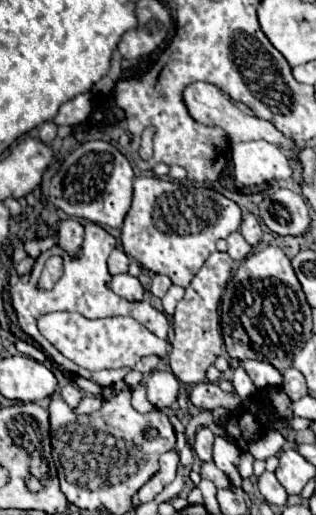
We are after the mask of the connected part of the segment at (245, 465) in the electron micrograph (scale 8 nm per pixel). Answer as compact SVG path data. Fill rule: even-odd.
M248 452L241 453L238 471L240 471L243 480L249 479L253 475L254 461L255 461L254 457Z

